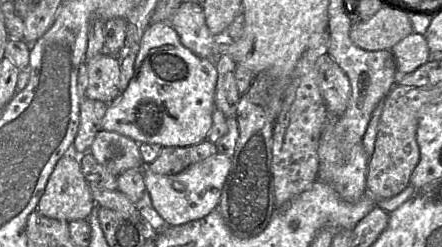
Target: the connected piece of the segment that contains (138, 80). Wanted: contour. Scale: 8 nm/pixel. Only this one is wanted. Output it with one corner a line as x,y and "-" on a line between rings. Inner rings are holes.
165,22
150,24
145,30
134,74
127,89
107,104
103,130
116,132
136,143
161,147
188,147
206,140
215,109
217,67
184,47
174,28

